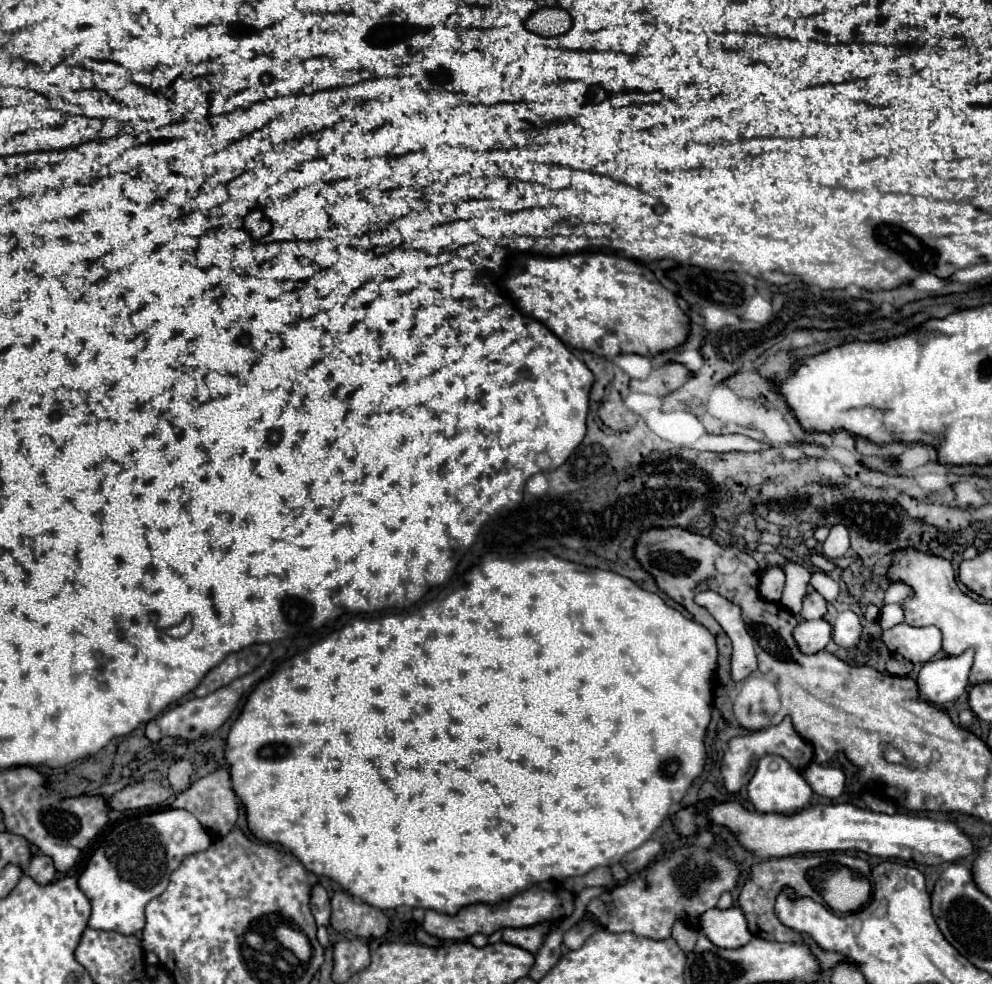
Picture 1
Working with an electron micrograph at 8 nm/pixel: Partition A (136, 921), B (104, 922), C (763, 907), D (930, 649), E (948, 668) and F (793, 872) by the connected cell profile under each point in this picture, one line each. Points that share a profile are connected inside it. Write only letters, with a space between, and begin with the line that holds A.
A B
C F
D
E

